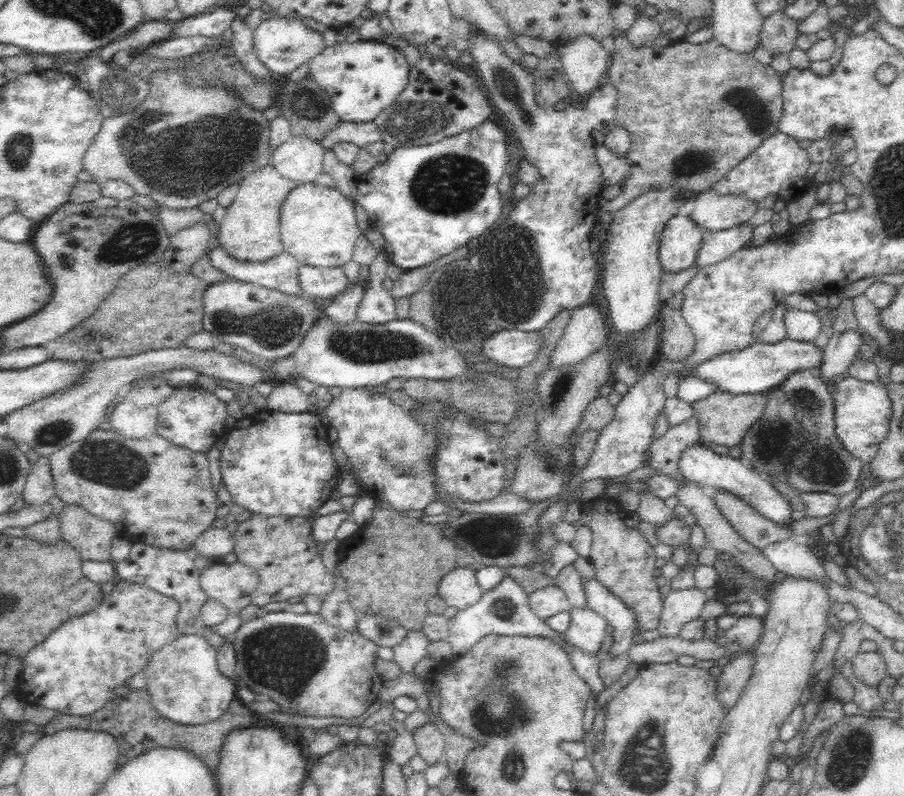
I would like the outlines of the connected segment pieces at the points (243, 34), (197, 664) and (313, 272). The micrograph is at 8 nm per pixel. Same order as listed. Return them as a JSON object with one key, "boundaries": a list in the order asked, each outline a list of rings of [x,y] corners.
{"boundaries":[[[[234,17],[229,27],[233,32],[231,47],[237,58],[240,59],[242,67],[260,79],[269,80],[272,78],[273,72],[268,70],[257,57],[256,49],[254,49],[254,37],[252,36],[253,30],[246,26],[244,19]]],[[[199,634],[181,635],[171,644],[163,647],[151,656],[149,664],[141,671],[147,679],[148,695],[152,698],[152,705],[164,718],[185,725],[206,724],[220,718],[236,699],[238,680],[229,678],[218,671],[217,651]]],[[[299,266],[300,289],[315,298],[333,298],[348,288],[349,283],[342,267],[322,268],[316,266]]]]}

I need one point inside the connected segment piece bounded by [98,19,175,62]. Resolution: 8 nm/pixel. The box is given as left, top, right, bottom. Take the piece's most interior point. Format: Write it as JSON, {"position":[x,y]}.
{"position":[151,32]}

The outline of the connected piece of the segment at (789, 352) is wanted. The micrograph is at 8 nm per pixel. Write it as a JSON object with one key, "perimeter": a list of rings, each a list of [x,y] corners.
{"perimeter":[[[786,338],[776,344],[766,344],[762,341],[753,342],[746,348],[712,356],[702,364],[696,365],[692,372],[684,372],[684,375],[692,374],[706,382],[715,382],[718,392],[727,392],[728,394],[766,393],[784,384],[787,376],[793,372],[820,366],[822,355],[823,349],[816,347],[814,341],[800,342]]]}

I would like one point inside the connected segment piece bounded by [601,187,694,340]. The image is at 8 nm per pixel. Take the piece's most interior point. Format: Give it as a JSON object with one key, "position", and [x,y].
{"position":[632,274]}

